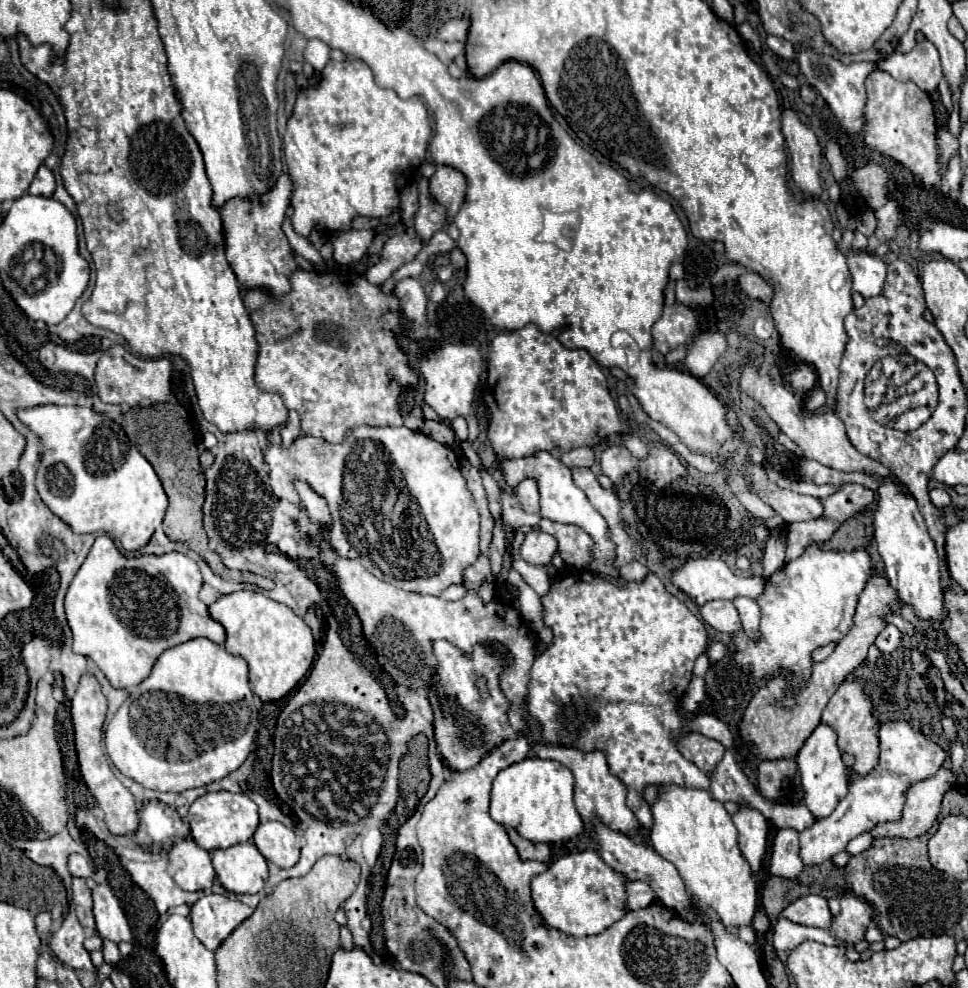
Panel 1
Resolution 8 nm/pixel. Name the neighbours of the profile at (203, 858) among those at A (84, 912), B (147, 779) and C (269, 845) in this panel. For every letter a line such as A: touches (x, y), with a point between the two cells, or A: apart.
A: apart
B: apart
C: apart

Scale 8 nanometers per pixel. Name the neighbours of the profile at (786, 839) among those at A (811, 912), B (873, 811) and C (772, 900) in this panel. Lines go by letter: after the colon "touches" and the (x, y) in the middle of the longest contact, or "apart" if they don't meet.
A: apart
B: touches (798, 851)
C: touches (782, 877)

